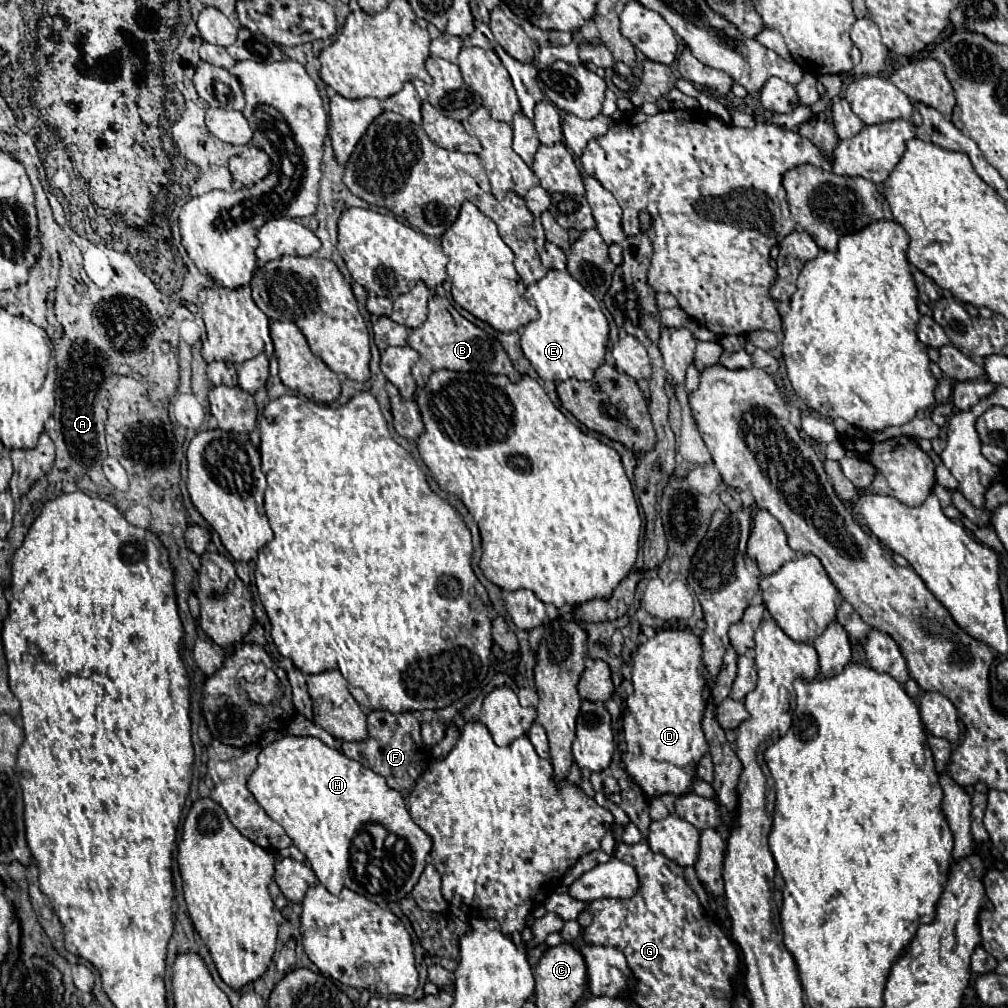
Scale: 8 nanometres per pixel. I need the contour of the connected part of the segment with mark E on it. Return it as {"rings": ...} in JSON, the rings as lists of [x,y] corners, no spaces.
{"rings":[[[547,271],[543,279],[527,287],[527,301],[537,307],[539,319],[533,323],[527,323],[521,335],[521,347],[525,357],[531,361],[535,371],[543,381],[565,381],[567,377],[575,379],[591,379],[595,369],[603,365],[605,353],[607,353],[607,341],[609,341],[609,325],[607,319],[595,301],[595,297],[579,283],[575,281],[567,271]]]}

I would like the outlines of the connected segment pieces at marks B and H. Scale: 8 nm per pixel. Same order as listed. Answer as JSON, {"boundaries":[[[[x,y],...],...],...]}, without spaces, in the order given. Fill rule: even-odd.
{"boundaries":[[[[435,295],[429,299],[429,313],[427,321],[413,329],[409,333],[409,347],[413,347],[419,353],[419,361],[413,367],[413,377],[417,385],[425,385],[429,373],[437,369],[449,369],[449,371],[477,371],[477,373],[501,373],[507,375],[511,381],[517,381],[519,375],[511,365],[509,355],[501,347],[501,343],[495,337],[489,337],[483,329],[469,323],[465,317],[461,317],[455,307]]],[[[283,737],[267,745],[257,761],[259,765],[247,783],[249,791],[307,857],[317,879],[329,893],[349,887],[379,905],[381,901],[399,901],[411,893],[433,843],[429,833],[409,817],[401,793],[391,789],[385,777],[315,737]],[[375,823],[389,831],[389,837],[381,843],[375,843],[375,837],[369,833],[369,827]],[[361,829],[365,829],[365,835],[371,835],[373,849],[367,851],[371,861],[359,877],[349,849],[353,847],[353,837],[361,835]]]]}

